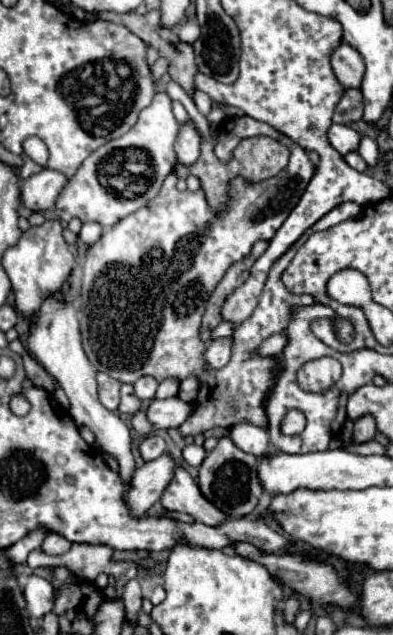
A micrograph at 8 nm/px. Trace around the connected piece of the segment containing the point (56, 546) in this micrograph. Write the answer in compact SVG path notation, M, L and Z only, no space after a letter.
M47 533L41 543L41 551L45 551L47 555L63 555L69 551L69 547L71 543L63 541L63 537L59 537L57 533Z

